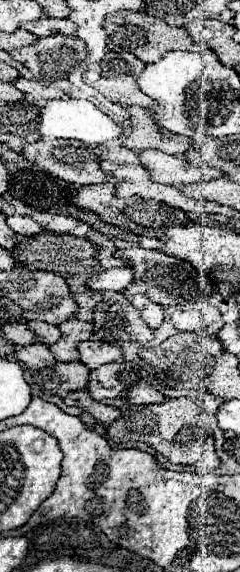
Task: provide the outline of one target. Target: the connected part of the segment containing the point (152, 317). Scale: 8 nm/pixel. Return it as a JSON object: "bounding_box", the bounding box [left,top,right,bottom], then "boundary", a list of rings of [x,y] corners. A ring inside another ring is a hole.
{"bounding_box":[131,294,163,330],"boundary":[[[137,294],[131,298],[131,304],[141,312],[145,324],[149,324],[149,328],[157,330],[161,324],[163,324],[163,310],[159,304],[153,304],[147,296],[143,294]]]}

